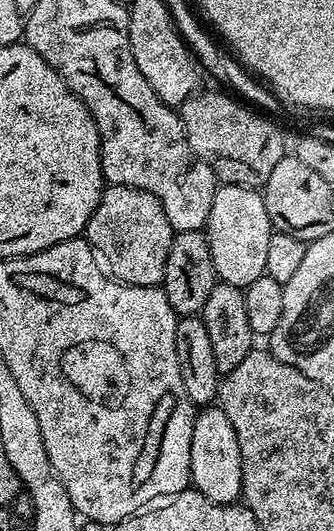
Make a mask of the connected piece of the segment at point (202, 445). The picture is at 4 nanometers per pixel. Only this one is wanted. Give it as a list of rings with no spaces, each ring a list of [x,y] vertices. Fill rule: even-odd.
[[[204,407],[192,418],[190,435],[191,488],[197,489],[210,503],[235,505],[242,497],[242,451],[238,451],[238,435],[230,427],[223,409]]]

